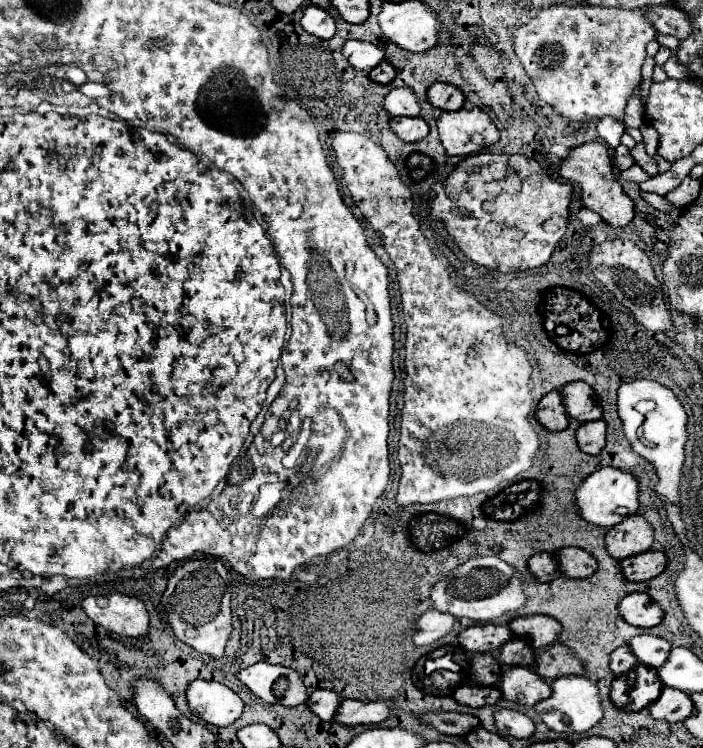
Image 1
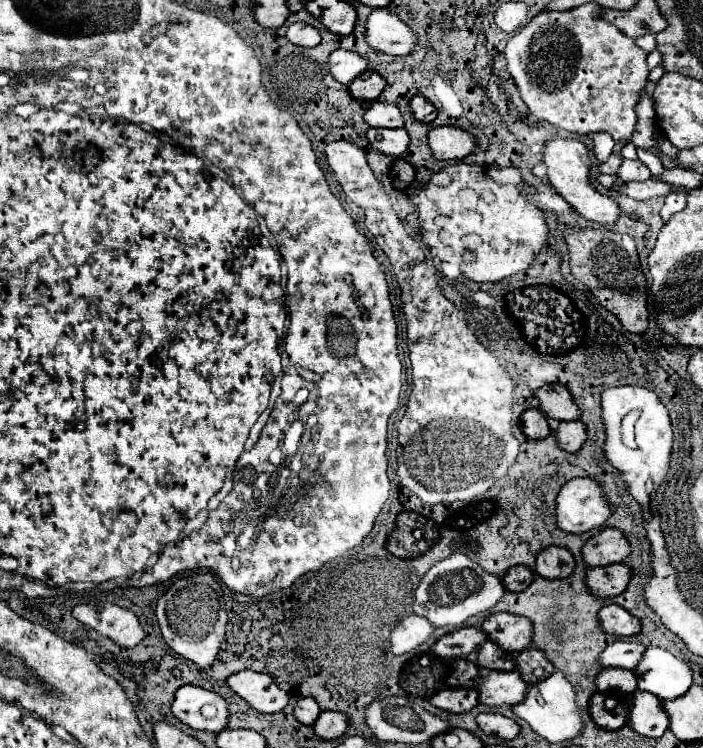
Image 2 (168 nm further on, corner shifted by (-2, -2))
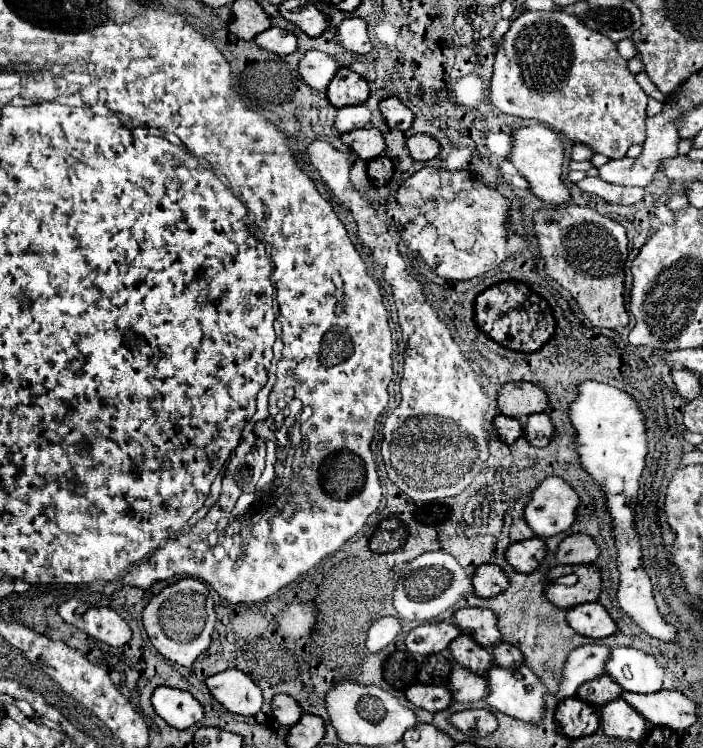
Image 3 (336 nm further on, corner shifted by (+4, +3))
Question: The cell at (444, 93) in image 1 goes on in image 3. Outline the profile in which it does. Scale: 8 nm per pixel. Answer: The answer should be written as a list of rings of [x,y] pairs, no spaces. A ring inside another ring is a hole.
[[[388,97],[388,99],[380,101],[378,107],[380,107],[380,113],[382,113],[382,117],[390,129],[406,131],[414,121],[412,111],[406,105],[402,105],[400,99],[396,99],[396,97]]]

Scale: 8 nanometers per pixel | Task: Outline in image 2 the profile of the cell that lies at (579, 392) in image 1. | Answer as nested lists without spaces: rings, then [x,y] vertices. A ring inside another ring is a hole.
[[[548,384],[536,392],[540,408],[554,420],[580,420],[582,410],[564,384]]]

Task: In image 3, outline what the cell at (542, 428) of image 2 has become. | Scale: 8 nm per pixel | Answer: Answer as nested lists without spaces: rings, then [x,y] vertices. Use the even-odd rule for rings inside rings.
[[[496,415],[494,417],[494,427],[496,427],[496,433],[498,433],[500,441],[504,441],[508,445],[514,443],[518,437],[522,437],[522,425],[514,417]]]

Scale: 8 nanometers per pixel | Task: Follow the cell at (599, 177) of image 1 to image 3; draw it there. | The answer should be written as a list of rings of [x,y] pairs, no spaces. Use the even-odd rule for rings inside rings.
[[[534,123],[534,125],[524,125],[524,127],[518,127],[516,131],[512,131],[512,139],[514,141],[512,141],[508,159],[520,171],[520,175],[524,175],[524,179],[528,181],[530,193],[534,197],[538,197],[546,203],[554,203],[554,205],[562,205],[564,201],[568,201],[570,193],[564,187],[564,183],[560,181],[562,159],[564,159],[560,137],[550,127],[544,127],[542,123]]]

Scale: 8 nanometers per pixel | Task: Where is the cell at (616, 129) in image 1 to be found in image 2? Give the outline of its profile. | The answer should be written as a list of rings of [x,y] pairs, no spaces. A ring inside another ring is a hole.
[[[596,132],[592,134],[592,152],[594,152],[594,158],[598,162],[606,162],[612,148],[614,148],[614,138],[608,134],[608,132]]]

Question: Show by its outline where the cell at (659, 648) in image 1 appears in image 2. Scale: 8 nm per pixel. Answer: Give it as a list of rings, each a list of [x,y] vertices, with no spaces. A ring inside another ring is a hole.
[[[618,640],[600,654],[600,664],[634,670],[634,666],[638,666],[638,658],[642,658],[642,650],[646,650],[642,644],[630,640]]]

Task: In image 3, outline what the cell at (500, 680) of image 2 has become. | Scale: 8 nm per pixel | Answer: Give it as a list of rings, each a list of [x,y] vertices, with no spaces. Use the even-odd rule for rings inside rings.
[[[452,665],[452,673],[448,677],[448,687],[450,687],[452,699],[460,701],[460,703],[484,699],[488,695],[488,685],[484,681],[486,681],[484,677],[470,673],[464,667]]]

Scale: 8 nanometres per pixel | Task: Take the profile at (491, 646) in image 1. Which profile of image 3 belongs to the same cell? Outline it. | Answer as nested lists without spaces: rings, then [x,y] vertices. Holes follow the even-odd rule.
[[[424,623],[404,637],[404,645],[410,653],[430,655],[444,651],[446,645],[450,645],[450,641],[458,635],[460,629],[452,623]]]

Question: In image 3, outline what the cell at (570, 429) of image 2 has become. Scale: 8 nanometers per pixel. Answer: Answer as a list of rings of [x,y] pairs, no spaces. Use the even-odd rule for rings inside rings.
[[[546,413],[528,415],[522,429],[524,429],[526,441],[532,443],[534,447],[548,445],[550,437],[552,437],[552,421],[550,421],[550,417]]]

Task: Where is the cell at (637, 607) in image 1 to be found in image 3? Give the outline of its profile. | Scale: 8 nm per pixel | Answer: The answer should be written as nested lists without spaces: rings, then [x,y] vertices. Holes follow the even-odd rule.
[[[582,603],[568,609],[566,621],[576,633],[584,637],[602,639],[616,631],[616,623],[610,619],[608,611],[600,607],[600,603]]]

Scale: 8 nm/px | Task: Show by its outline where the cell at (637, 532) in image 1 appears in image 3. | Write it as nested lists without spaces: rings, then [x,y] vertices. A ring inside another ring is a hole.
[[[568,535],[558,545],[554,557],[560,565],[590,565],[600,555],[598,545],[588,535]]]

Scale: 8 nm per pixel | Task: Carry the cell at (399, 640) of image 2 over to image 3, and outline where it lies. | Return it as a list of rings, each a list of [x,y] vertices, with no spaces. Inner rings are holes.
[[[380,617],[376,619],[370,629],[366,631],[366,649],[376,653],[382,651],[388,643],[394,641],[394,637],[400,633],[402,623],[396,617]]]

